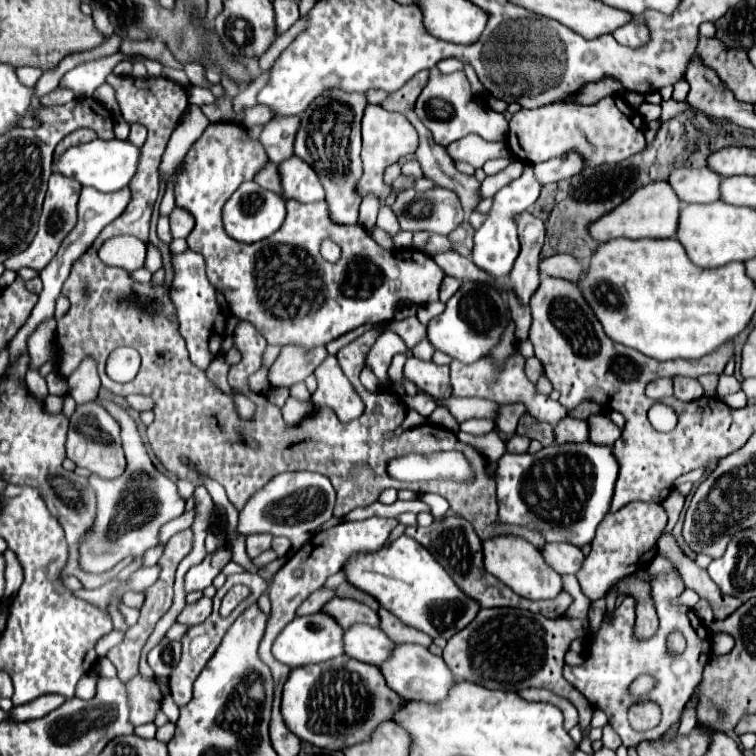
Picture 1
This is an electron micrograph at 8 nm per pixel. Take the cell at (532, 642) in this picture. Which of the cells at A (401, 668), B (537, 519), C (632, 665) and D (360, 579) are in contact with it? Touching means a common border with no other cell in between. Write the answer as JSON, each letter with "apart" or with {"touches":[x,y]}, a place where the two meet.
{"A":{"touches":[448,668]},"B":"apart","C":{"touches":[575,688]},"D":{"touches":[466,626]}}

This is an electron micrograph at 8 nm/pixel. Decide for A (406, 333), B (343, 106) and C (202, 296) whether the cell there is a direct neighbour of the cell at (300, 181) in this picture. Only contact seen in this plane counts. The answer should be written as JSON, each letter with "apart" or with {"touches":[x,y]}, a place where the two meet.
{"A":"apart","B":{"touches":[314,171]},"C":"apart"}

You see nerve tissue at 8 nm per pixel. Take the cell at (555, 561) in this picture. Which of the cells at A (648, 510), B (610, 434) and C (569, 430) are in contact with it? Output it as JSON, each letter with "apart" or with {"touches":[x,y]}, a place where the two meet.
{"A":{"touches":[580,566]},"B":"apart","C":"apart"}

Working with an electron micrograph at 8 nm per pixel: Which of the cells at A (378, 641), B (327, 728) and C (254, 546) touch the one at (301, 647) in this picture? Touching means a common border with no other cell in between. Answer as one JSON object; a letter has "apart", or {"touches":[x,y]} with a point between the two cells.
{"A":{"touches":[343,642]},"B":{"touches":[318,662]},"C":"apart"}

